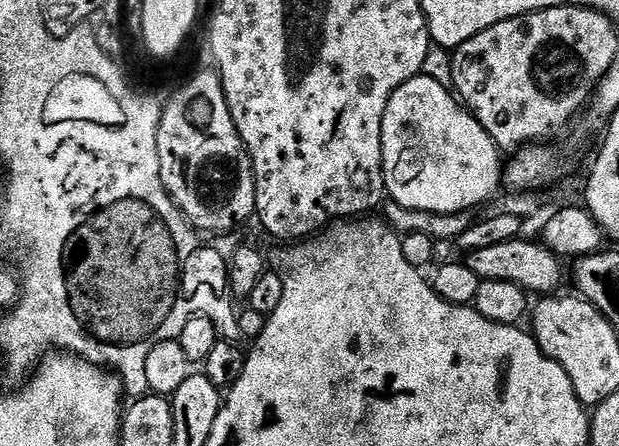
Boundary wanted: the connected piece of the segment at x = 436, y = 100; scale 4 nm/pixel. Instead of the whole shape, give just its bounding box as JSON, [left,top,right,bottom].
[381,73,505,215]

